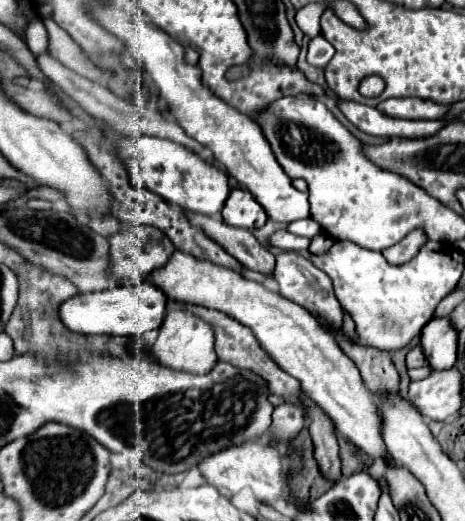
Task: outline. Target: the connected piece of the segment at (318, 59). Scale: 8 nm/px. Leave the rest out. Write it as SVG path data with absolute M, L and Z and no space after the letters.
M322 34L310 40L310 46L308 46L308 62L310 64L326 66L326 62L330 62L332 56L334 56L334 48Z

